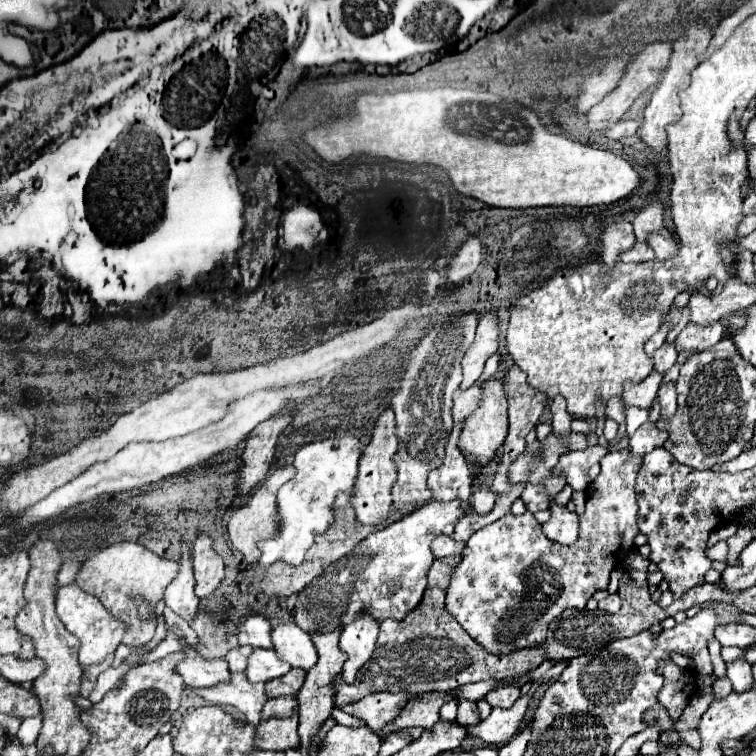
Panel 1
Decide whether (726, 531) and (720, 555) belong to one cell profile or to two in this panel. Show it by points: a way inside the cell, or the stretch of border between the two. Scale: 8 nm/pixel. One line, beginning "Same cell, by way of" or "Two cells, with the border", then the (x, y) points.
Two cells, with the border (707, 550), (710, 549), (710, 547), (714, 547), (714, 545), (716, 545), (716, 543), (719, 543), (720, 541), (727, 541)

